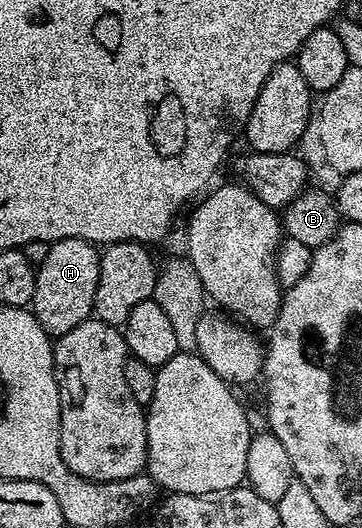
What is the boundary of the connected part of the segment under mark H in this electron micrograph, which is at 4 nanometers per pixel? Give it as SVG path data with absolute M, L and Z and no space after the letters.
M65 238L50 243L44 264L36 268L36 292L32 313L51 339L57 340L62 335L72 332L76 324L93 315L99 276L100 250L95 243L79 238Z

